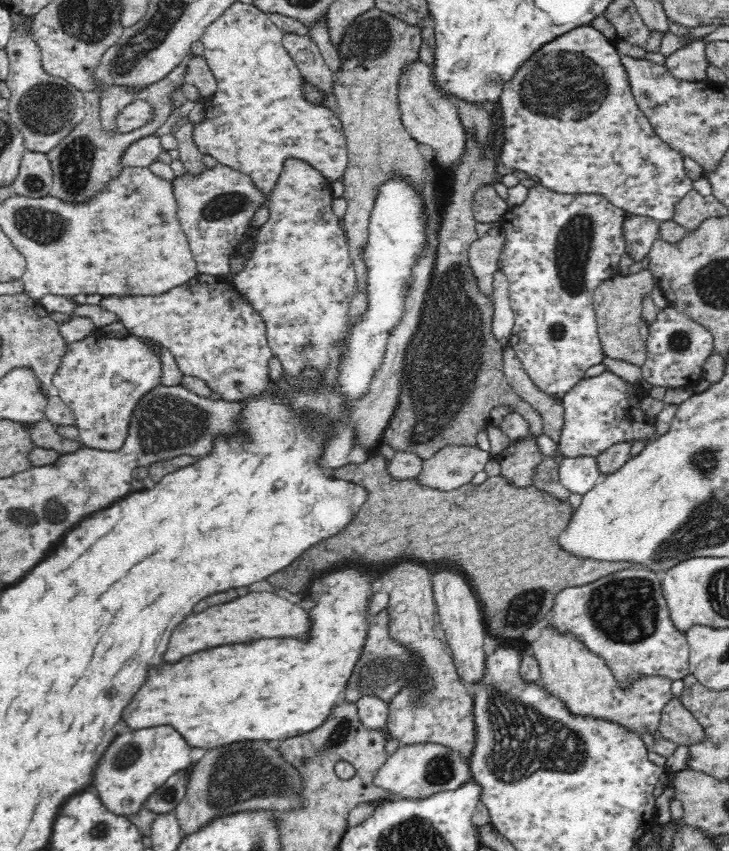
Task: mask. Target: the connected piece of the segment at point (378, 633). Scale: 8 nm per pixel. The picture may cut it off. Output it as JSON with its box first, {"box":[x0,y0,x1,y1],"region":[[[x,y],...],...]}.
{"box":[342,607,424,703],"region":[[[384,607],[378,614],[371,615],[368,637],[364,650],[360,656],[355,670],[352,672],[348,686],[342,694],[342,700],[352,701],[355,703],[360,696],[378,695],[384,701],[390,702],[404,686],[408,686],[414,678],[420,676],[424,668],[424,659],[416,655],[410,647],[404,647],[398,639],[391,635],[390,609]]]}

